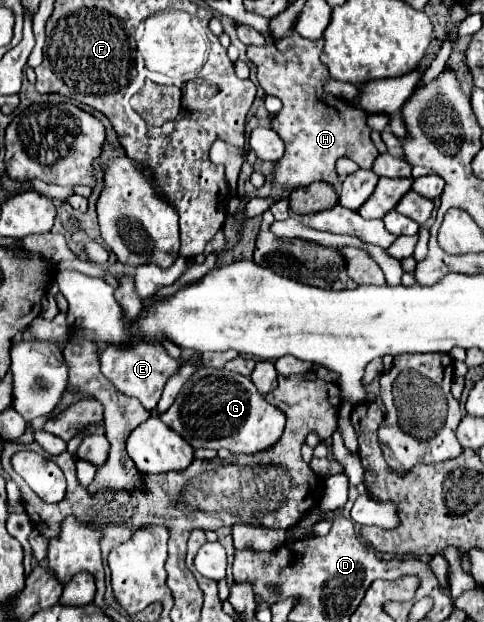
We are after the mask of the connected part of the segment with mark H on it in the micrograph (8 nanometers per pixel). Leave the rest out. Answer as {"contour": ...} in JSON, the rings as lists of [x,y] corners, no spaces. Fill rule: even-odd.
{"contour":[[[287,36],[265,46],[247,46],[247,58],[255,66],[261,88],[283,102],[281,112],[271,116],[271,128],[285,142],[285,156],[273,166],[273,186],[283,190],[309,186],[317,180],[335,186],[339,178],[335,170],[337,158],[347,156],[369,170],[379,156],[371,140],[371,128],[367,126],[369,114],[325,92],[327,68],[319,60],[321,52],[321,38],[307,40],[303,36]],[[325,98],[333,98],[333,104]]]}

